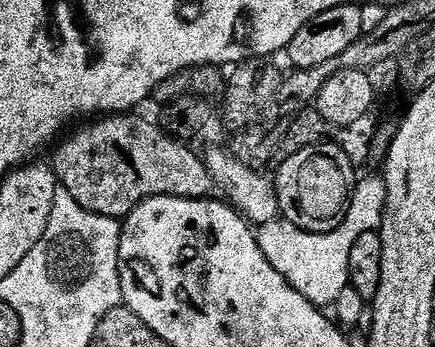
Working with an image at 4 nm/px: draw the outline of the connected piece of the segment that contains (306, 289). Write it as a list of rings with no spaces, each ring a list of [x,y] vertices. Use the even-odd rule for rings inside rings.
[[[382,175],[367,176],[358,181],[355,185],[355,192],[351,196],[351,202],[347,209],[347,216],[341,222],[341,226],[335,227],[329,232],[319,232],[319,238],[315,238],[315,246],[307,246],[305,260],[275,260],[275,269],[287,280],[291,281],[292,286],[304,296],[304,298],[316,306],[334,305],[342,295],[342,291],[349,286],[349,250],[353,250],[353,242],[361,238],[361,234],[378,232],[379,227],[383,225],[383,211],[387,209],[387,182]]]

